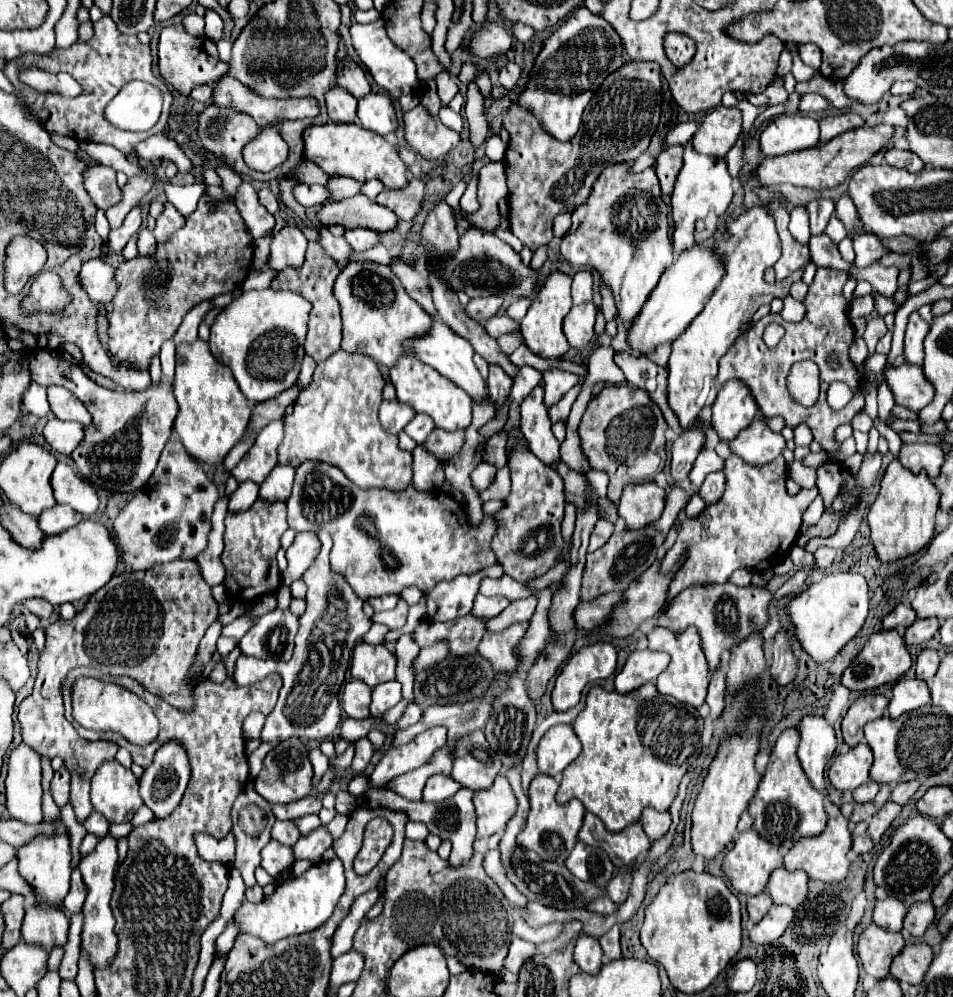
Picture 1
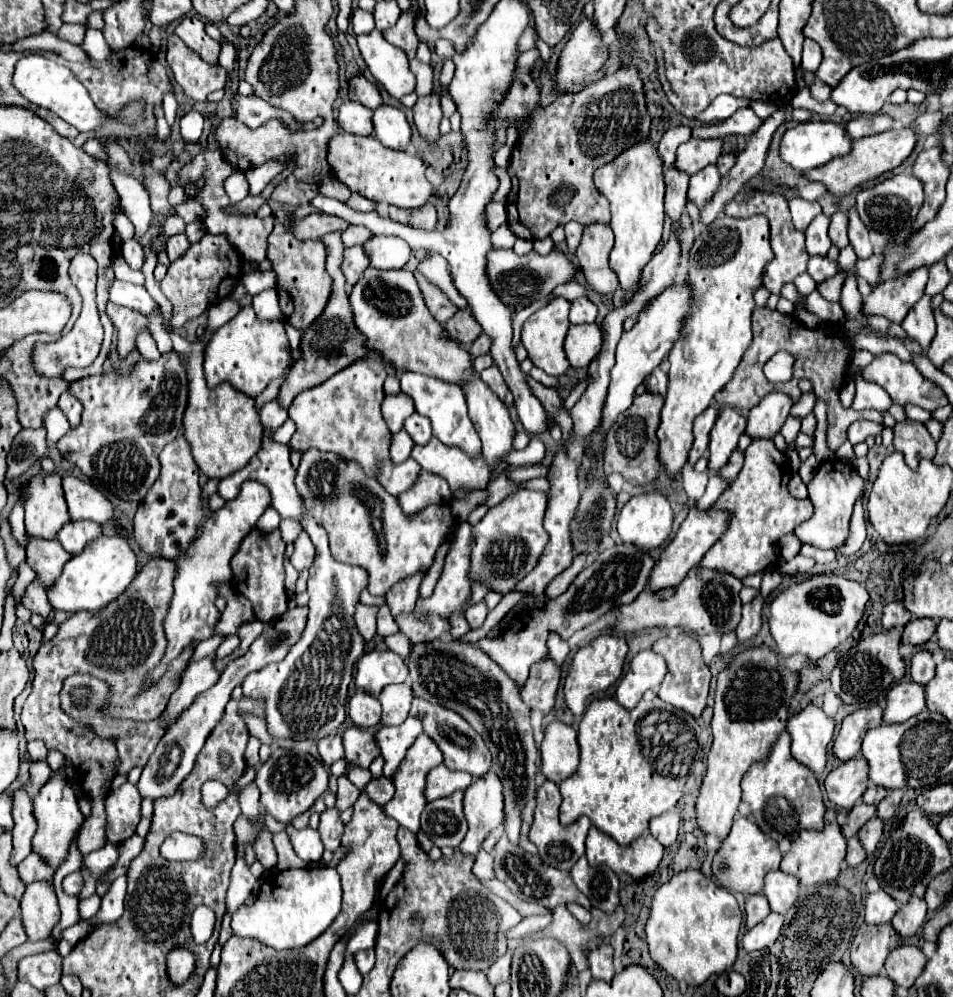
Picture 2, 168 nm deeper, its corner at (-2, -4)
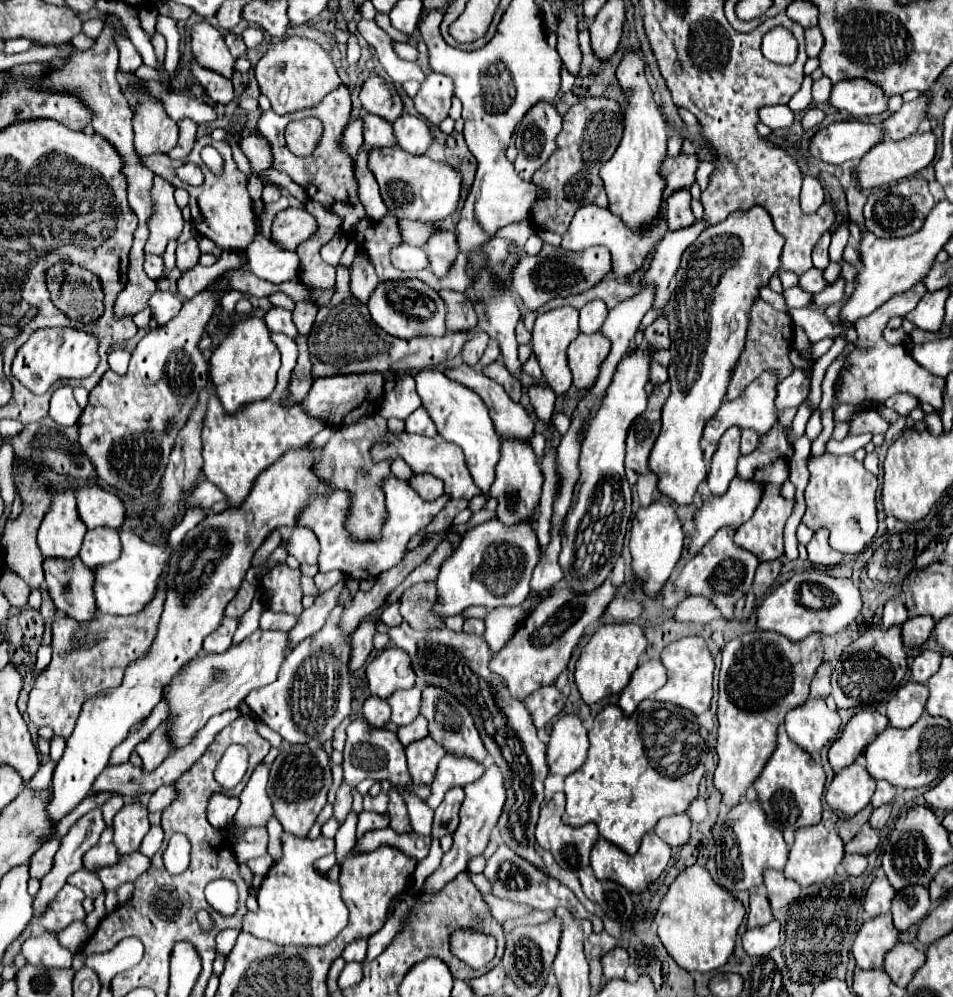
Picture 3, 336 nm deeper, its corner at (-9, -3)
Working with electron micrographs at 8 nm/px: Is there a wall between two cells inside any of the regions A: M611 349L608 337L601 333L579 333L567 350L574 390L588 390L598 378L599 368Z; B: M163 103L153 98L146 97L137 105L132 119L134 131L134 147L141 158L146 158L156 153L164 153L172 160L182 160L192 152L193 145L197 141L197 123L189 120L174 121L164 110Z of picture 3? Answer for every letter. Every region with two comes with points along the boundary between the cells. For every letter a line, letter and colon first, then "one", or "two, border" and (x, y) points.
A: one
B: two, border (177, 122), (177, 142), (167, 154)

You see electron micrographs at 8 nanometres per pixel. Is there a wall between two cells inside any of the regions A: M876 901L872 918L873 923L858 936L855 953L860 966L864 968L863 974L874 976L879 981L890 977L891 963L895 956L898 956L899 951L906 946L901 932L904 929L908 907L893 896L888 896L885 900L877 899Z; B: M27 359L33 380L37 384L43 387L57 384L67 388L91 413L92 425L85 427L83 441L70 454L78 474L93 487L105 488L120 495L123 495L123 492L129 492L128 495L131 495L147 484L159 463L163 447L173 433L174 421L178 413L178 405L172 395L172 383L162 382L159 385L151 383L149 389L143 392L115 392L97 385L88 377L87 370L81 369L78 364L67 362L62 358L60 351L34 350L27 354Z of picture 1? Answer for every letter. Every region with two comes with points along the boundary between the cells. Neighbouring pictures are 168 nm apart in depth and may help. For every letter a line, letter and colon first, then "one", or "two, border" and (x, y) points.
A: two, border (873, 923), (890, 931), (900, 932)
B: one

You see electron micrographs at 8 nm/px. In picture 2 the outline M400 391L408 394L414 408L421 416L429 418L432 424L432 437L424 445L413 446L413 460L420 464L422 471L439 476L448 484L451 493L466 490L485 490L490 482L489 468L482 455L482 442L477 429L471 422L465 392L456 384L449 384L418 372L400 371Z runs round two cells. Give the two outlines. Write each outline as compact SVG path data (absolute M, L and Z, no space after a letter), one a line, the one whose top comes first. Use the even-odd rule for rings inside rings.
M400 371L400 391L408 394L414 402L414 408L421 416L429 418L432 424L432 436L441 440L445 447L455 447L464 452L469 459L478 459L482 455L482 442L477 429L471 422L465 392L456 384L449 384L418 372Z
M432 436L427 444L413 446L411 457L420 464L423 472L445 480L451 493L485 490L490 482L491 473L483 455L476 460L469 459L457 448L445 447L436 436Z

